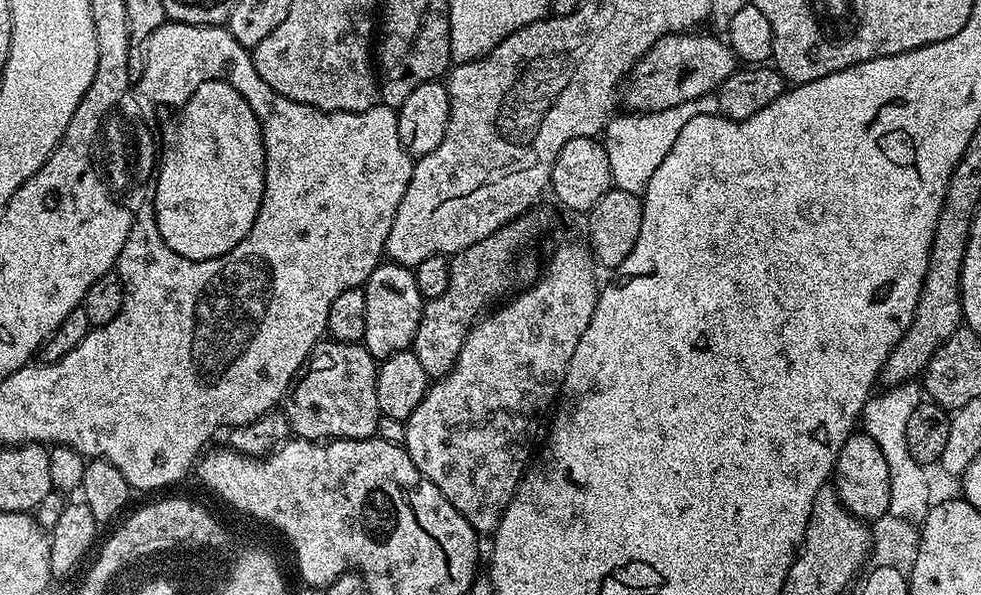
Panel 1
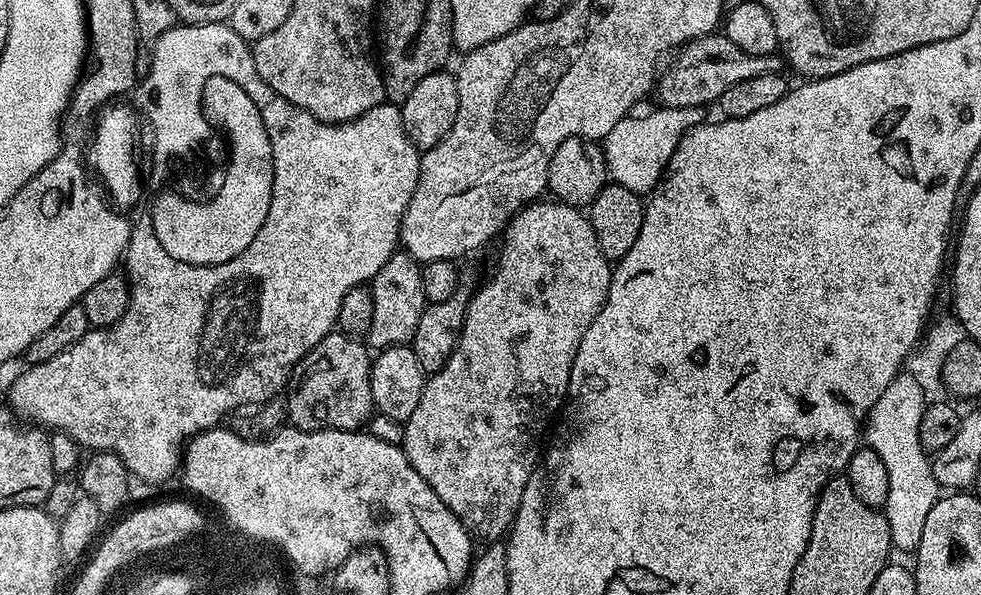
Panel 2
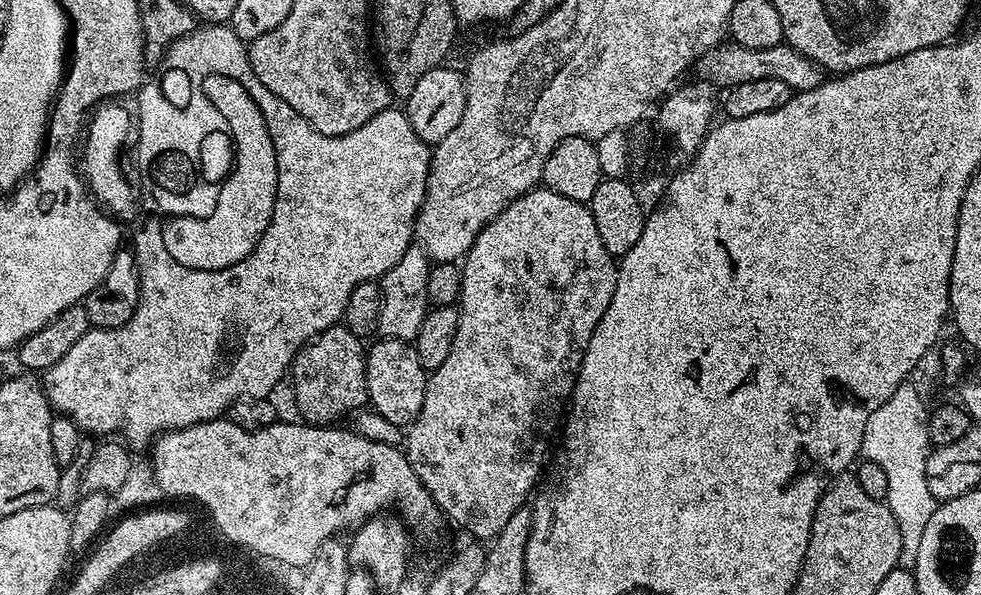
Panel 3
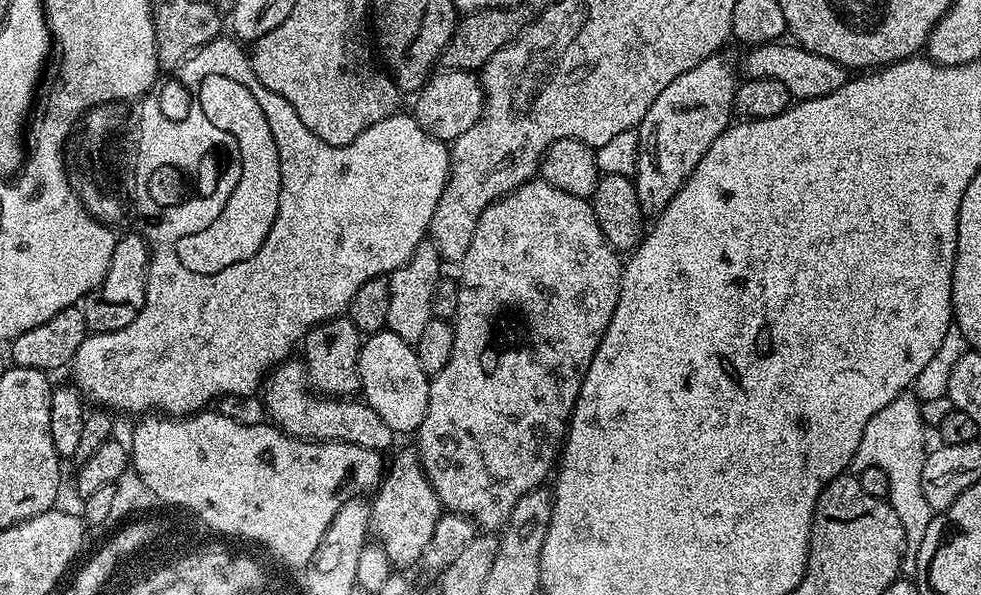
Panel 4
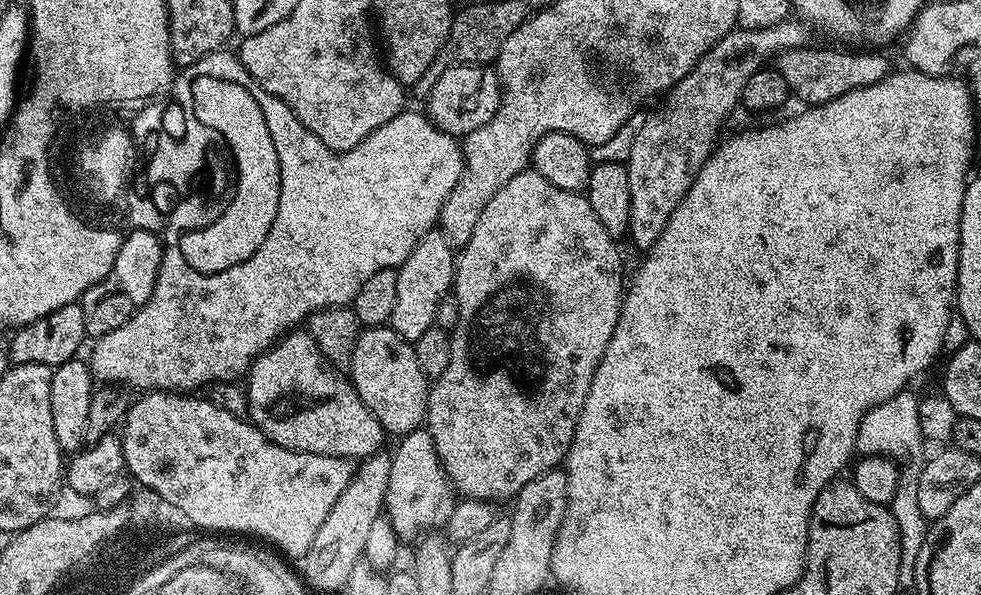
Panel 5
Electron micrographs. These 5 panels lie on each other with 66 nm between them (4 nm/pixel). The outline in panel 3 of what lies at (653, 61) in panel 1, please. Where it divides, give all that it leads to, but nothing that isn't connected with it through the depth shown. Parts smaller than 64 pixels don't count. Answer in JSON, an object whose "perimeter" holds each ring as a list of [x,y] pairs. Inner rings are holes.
{"perimeter":[[[725,42],[700,57],[694,65],[694,72],[705,80],[701,80],[705,85],[713,89],[720,88],[719,90],[742,86],[742,82],[758,82],[758,78],[778,78],[778,82],[786,82],[786,86],[791,88],[793,93],[798,93],[814,90],[826,79],[819,64],[798,54],[798,50],[786,43],[769,46],[767,50],[750,50],[741,44]]]}

